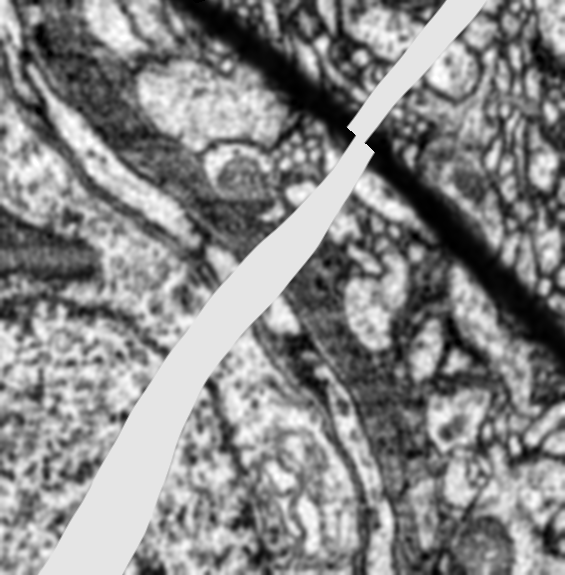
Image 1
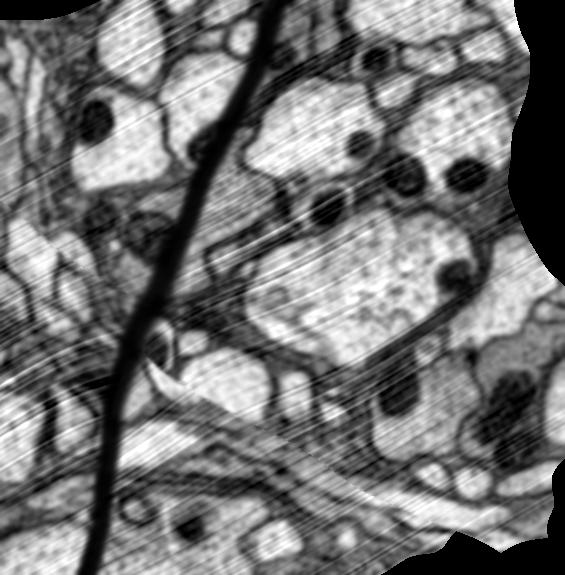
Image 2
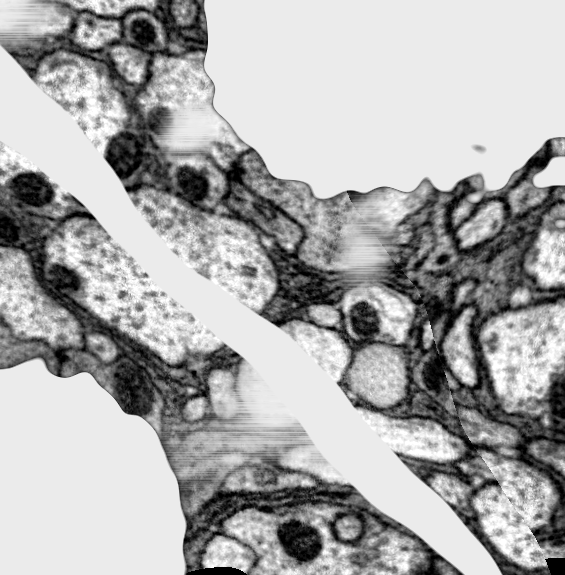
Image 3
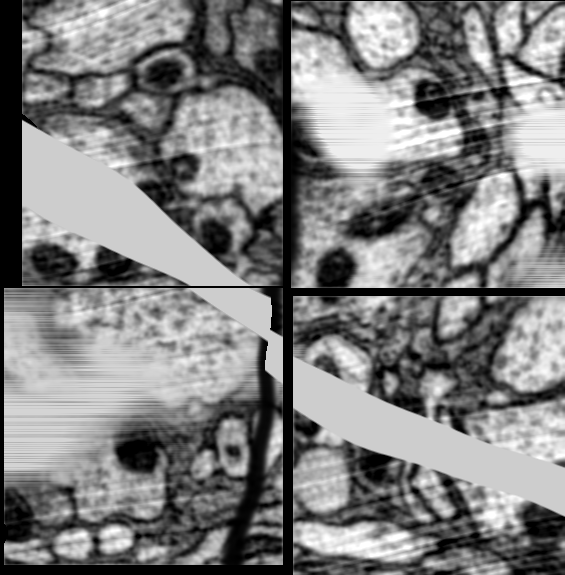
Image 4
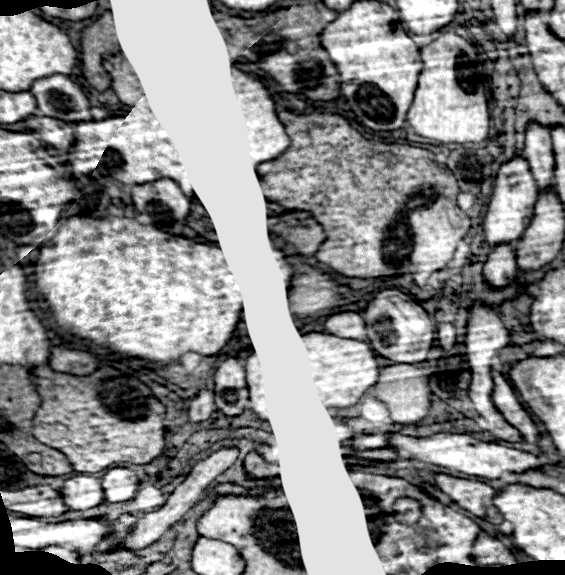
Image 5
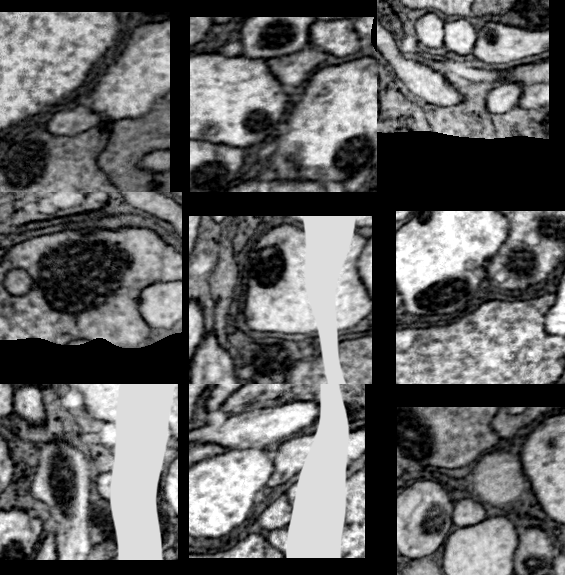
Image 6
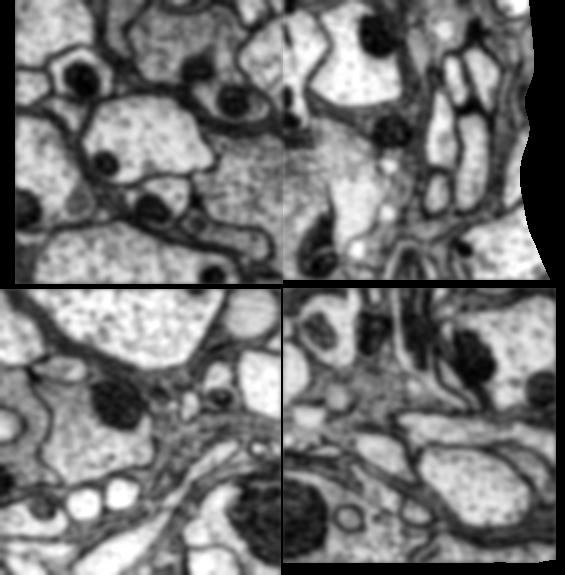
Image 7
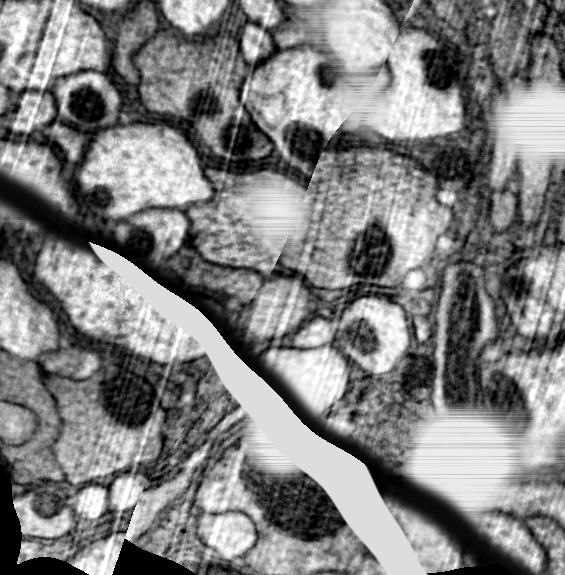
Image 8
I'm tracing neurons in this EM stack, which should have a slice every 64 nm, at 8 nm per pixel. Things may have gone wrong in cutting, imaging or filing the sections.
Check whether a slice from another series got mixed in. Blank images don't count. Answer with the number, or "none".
1

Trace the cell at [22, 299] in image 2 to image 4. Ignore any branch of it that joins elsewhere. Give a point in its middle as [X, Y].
[526, 247]

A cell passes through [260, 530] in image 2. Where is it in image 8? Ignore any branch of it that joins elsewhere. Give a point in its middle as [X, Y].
[232, 536]

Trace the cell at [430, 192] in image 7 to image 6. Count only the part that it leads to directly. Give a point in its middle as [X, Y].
[27, 400]

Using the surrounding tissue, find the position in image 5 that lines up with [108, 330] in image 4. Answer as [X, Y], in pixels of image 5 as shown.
[91, 290]

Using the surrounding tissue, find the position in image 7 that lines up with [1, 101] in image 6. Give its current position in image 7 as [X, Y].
[137, 343]

